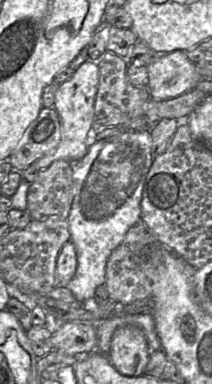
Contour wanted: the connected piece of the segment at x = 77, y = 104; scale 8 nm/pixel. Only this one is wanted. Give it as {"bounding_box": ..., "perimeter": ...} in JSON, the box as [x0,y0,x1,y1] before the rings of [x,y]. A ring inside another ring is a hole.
{"bounding_box":[33,61,100,171],"perimeter":[[[86,61],[75,70],[73,76],[59,85],[55,94],[54,108],[57,111],[62,127],[62,137],[57,148],[50,154],[33,162],[37,171],[46,169],[57,160],[80,160],[88,152],[88,132],[91,129],[94,118],[95,99],[99,88],[100,71],[99,66]]]}

